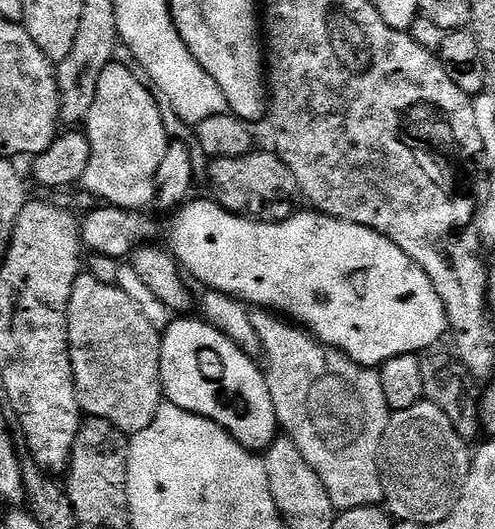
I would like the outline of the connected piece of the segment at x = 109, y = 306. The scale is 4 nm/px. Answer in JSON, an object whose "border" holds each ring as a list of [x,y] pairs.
{"border":[[[90,274],[81,275],[68,312],[68,341],[72,349],[72,372],[76,375],[76,388],[83,411],[89,417],[108,420],[125,434],[151,428],[165,399],[164,385],[160,383],[162,336],[129,294],[115,283],[98,282]]]}

